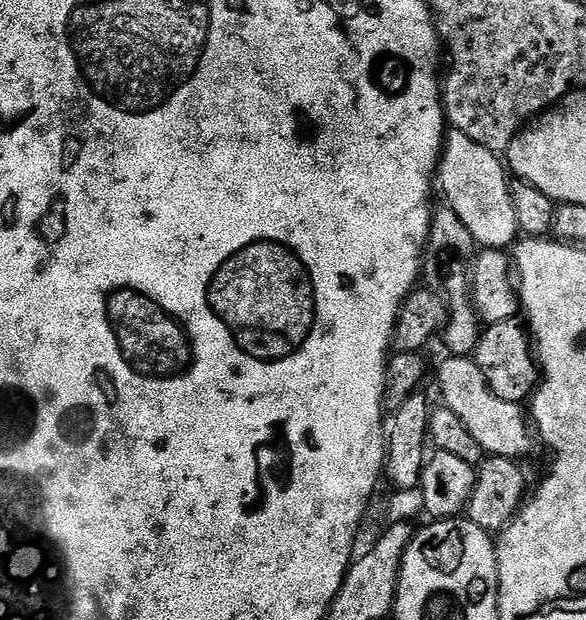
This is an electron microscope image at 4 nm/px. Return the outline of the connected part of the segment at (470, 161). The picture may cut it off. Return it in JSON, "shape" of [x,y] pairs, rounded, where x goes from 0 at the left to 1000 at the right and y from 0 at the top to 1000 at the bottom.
{"shape":[[[770,210],[758,229],[744,285],[754,290],[754,311],[765,321],[766,335],[787,353],[821,400],[858,403],[882,387],[887,371],[874,295],[865,268],[852,248],[800,224],[790,213]]]}

